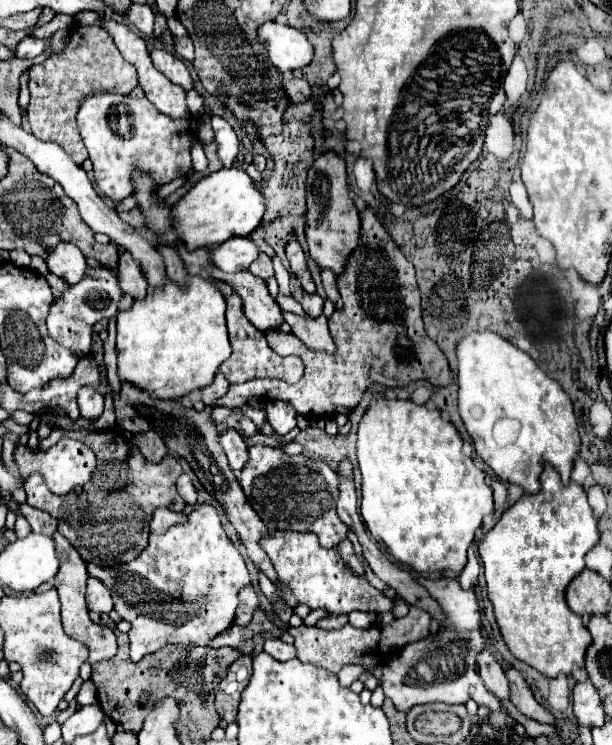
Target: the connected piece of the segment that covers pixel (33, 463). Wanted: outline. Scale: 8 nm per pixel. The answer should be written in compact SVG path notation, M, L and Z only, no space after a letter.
M70 438L58 440L48 450L40 450L40 448L32 450L32 448L28 448L28 444L16 444L16 448L14 448L14 462L18 466L18 472L20 472L22 480L28 480L28 476L32 472L38 472L38 474L44 476L44 482L46 482L48 490L52 494L56 494L56 496L70 494L76 488L80 488L86 482L90 482L94 472L96 472L96 466L98 466L94 452L86 444L82 444L78 440L70 440Z

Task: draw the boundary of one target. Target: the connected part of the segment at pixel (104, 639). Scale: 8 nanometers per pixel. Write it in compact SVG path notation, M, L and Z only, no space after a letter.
M54 532L52 536L54 544L56 544L56 550L60 552L60 572L56 574L54 578L54 586L58 590L58 596L60 596L60 602L62 602L62 624L64 624L64 632L86 644L88 650L90 650L90 658L88 662L94 664L94 662L102 662L102 660L110 660L114 654L116 654L116 636L110 628L104 628L104 626L98 626L90 620L88 616L88 608L86 608L86 602L84 602L84 594L86 594L86 582L88 582L88 570L86 570L86 564L84 560L80 558L80 554L70 546L70 542L60 534L60 532Z

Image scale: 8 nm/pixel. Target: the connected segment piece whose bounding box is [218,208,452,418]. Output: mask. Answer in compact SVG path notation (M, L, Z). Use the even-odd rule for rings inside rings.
M372 208L360 212L360 220L360 246L350 256L344 274L338 278L344 308L336 310L328 318L336 352L328 354L310 350L294 334L268 332L266 340L276 354L296 354L304 360L306 370L302 380L296 384L284 384L284 380L254 378L242 384L232 384L228 394L218 400L218 406L240 408L250 396L256 396L262 400L284 400L292 404L298 414L308 418L328 418L342 406L354 408L372 384L394 388L408 386L416 380L428 380L434 386L446 386L452 382L452 370L446 356L438 344L426 336L422 326L420 290L414 266L404 258L390 234L374 216Z

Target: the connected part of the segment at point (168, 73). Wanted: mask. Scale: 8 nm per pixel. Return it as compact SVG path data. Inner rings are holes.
M154 50L150 54L150 58L152 58L156 70L160 70L170 82L182 86L184 90L192 90L194 88L192 78L190 78L190 72L188 72L188 68L184 66L184 62L180 58L172 56L166 50Z

